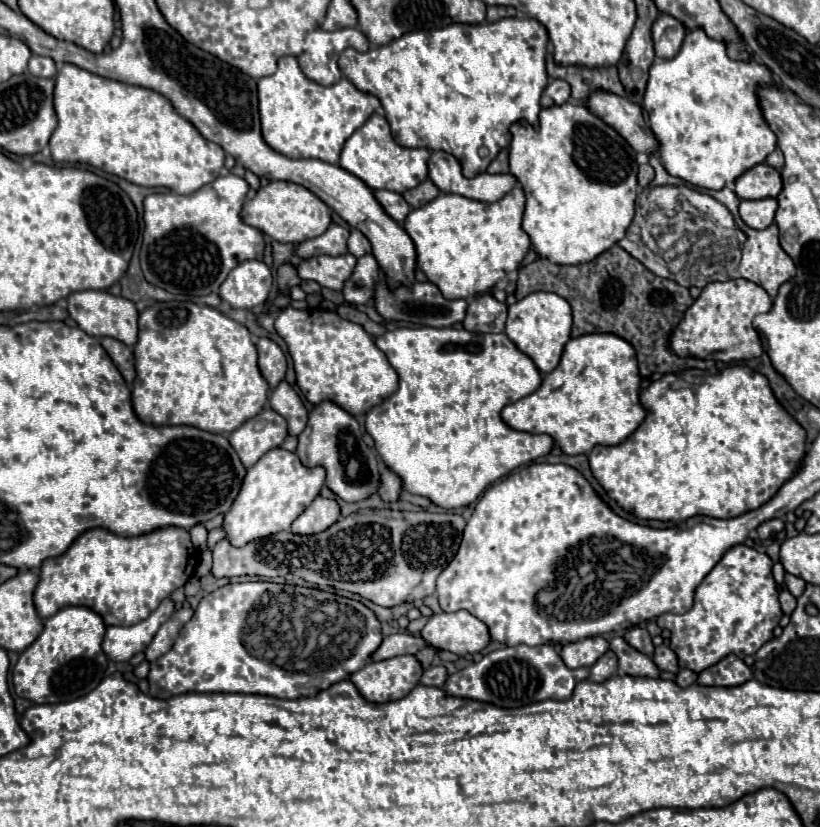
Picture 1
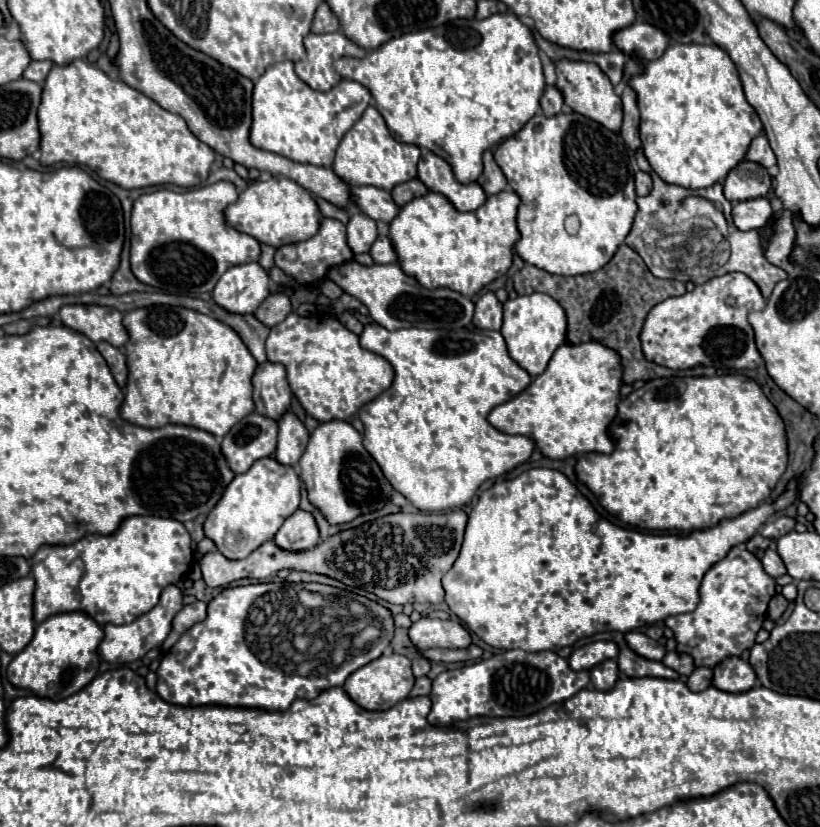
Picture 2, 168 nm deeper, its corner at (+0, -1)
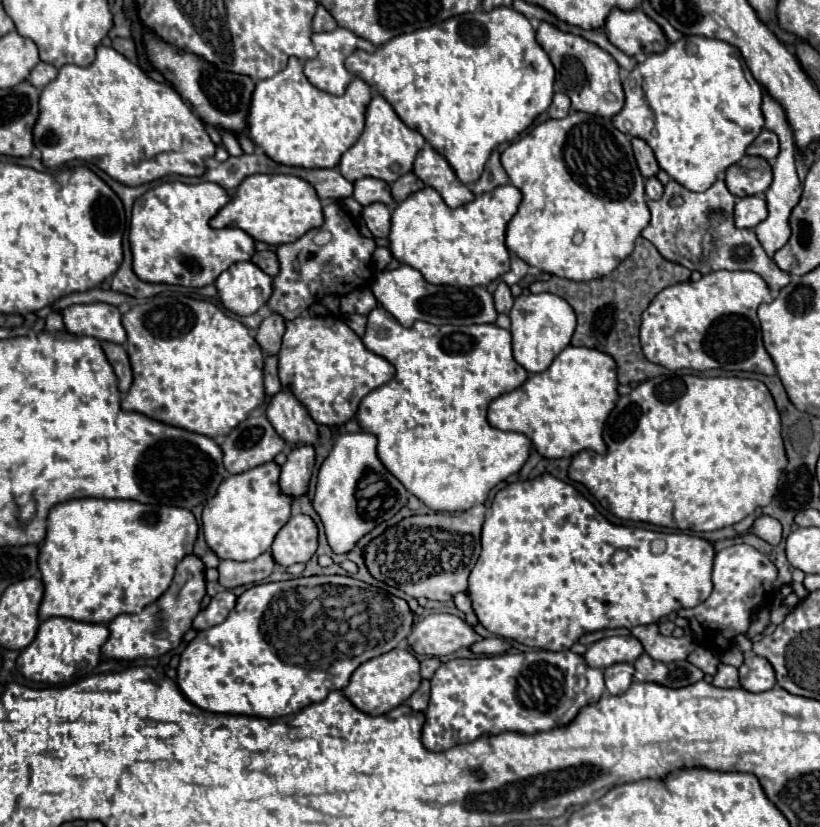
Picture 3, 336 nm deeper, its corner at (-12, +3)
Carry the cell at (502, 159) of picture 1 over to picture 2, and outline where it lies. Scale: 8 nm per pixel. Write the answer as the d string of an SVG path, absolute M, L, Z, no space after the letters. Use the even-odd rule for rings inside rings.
M492 151L484 153L484 173L478 179L478 183L482 185L482 189L488 195L494 195L494 193L500 193L502 189L506 189L506 177L504 177L502 169L496 165Z

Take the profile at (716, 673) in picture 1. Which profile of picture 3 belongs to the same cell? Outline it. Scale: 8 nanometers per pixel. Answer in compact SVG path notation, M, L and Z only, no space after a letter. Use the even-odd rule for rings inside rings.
M748 657L740 667L740 685L746 691L762 693L776 685L774 667L764 657Z

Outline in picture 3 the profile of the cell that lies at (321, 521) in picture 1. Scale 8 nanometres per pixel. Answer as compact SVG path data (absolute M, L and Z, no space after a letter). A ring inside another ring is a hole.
M294 513L288 523L278 531L270 553L274 563L280 567L288 567L294 563L306 563L318 547L318 529L316 523L304 515Z

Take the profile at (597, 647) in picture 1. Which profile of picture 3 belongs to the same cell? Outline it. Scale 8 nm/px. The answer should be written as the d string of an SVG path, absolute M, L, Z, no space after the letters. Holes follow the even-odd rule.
M606 637L592 643L586 651L586 663L596 669L606 669L614 663L634 663L644 653L642 643L632 637Z

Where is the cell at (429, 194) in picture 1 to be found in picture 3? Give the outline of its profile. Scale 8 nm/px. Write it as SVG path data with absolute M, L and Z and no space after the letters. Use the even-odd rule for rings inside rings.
M406 173L402 177L398 177L392 185L390 185L390 193L392 193L392 199L394 203L398 201L404 201L410 193L422 189L422 181L418 181L418 177L414 177L414 173Z

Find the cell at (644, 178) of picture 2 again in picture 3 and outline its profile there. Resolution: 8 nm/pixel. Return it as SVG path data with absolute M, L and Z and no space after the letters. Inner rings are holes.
M652 177L650 181L646 181L646 197L648 199L660 199L662 191L664 191L664 187L662 187L662 183L656 177Z

